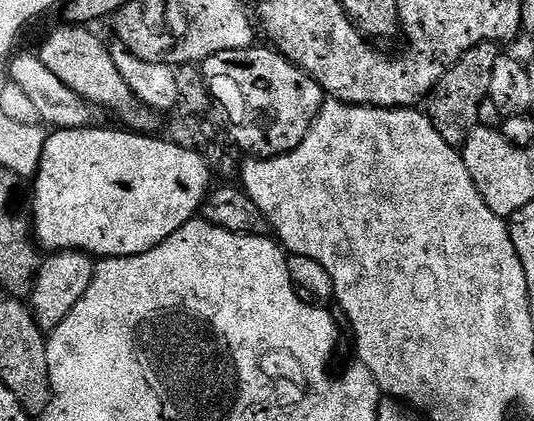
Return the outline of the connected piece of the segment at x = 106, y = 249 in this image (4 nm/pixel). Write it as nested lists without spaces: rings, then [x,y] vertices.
[[[95,127],[61,128],[52,131],[47,136],[39,162],[39,171],[33,177],[35,188],[33,184],[33,199],[29,204],[33,217],[33,236],[40,249],[46,250],[48,253],[85,252],[92,258],[104,260],[136,256],[153,250],[153,246],[161,246],[161,242],[165,242],[165,238],[177,234],[177,230],[181,230],[181,226],[185,226],[190,220],[194,220],[200,215],[203,201],[207,199],[208,192],[213,188],[213,183],[211,184],[213,169],[194,148],[186,147],[179,142],[170,144],[169,141],[158,140],[155,136],[138,136],[135,132],[122,132],[119,128]]]

